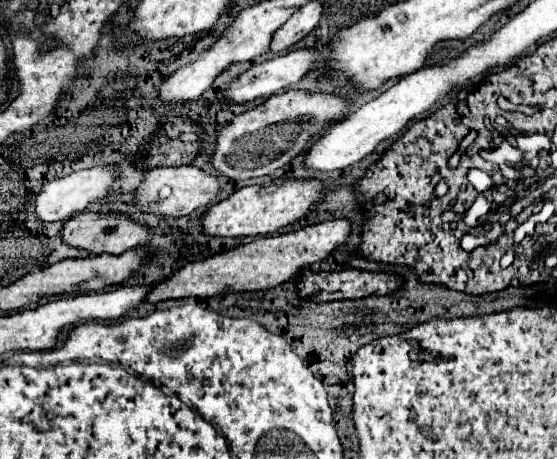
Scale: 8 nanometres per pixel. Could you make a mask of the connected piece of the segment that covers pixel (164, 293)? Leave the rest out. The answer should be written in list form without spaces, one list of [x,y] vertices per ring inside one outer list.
[[[332,219],[284,235],[262,237],[242,247],[212,255],[204,261],[188,263],[186,267],[176,271],[170,279],[154,285],[152,293],[148,295],[148,303],[180,297],[214,297],[228,291],[260,291],[278,287],[290,279],[296,279],[304,267],[328,259],[342,243],[350,239],[350,231],[352,231],[350,219]]]

